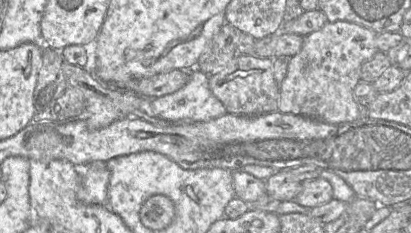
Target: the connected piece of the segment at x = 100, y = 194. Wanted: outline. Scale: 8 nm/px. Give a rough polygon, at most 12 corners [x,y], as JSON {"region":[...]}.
{"region":[[106,162],[79,167],[77,197],[85,204],[108,205]]}

